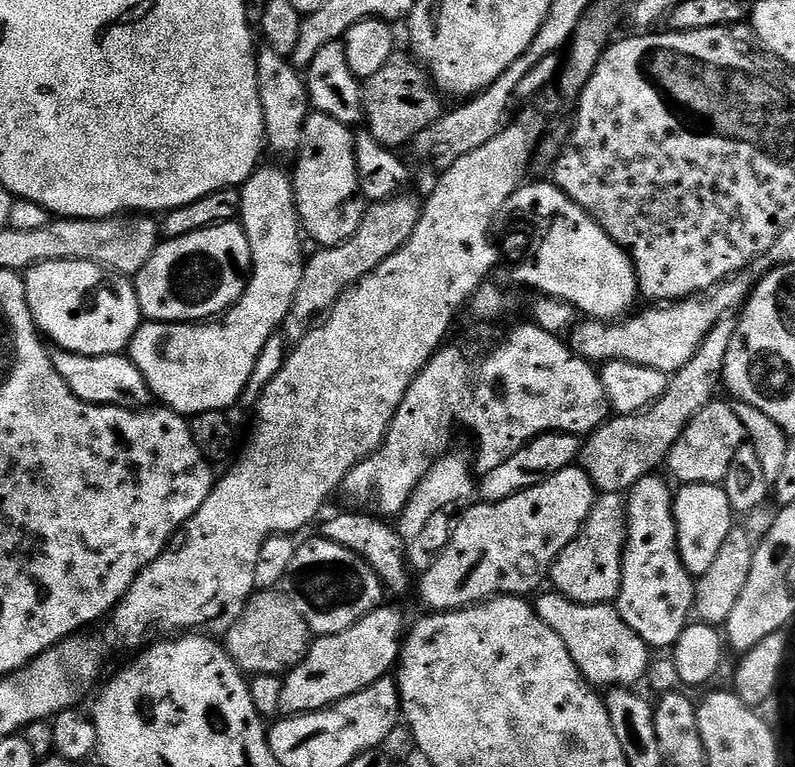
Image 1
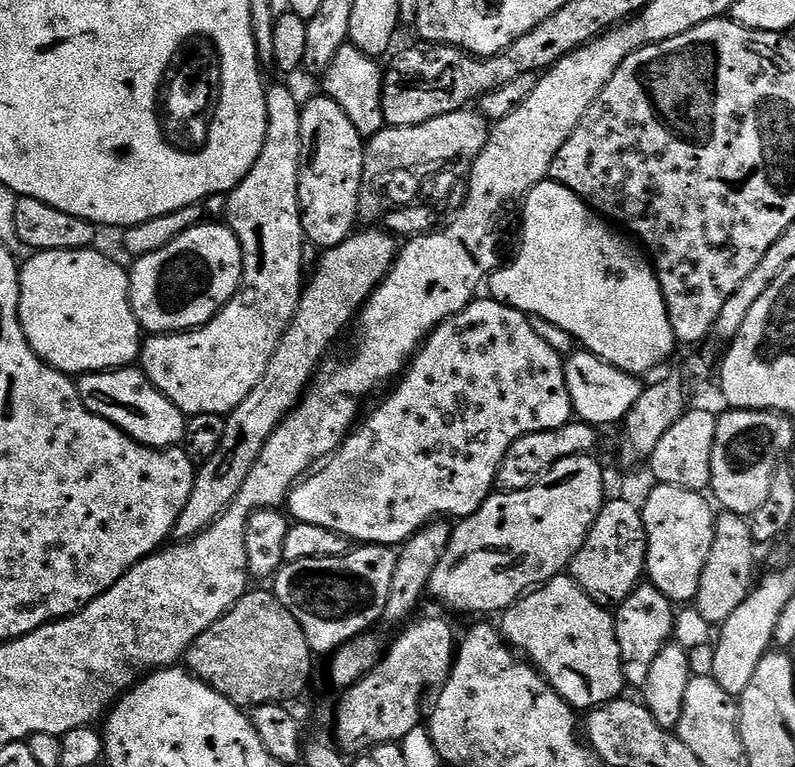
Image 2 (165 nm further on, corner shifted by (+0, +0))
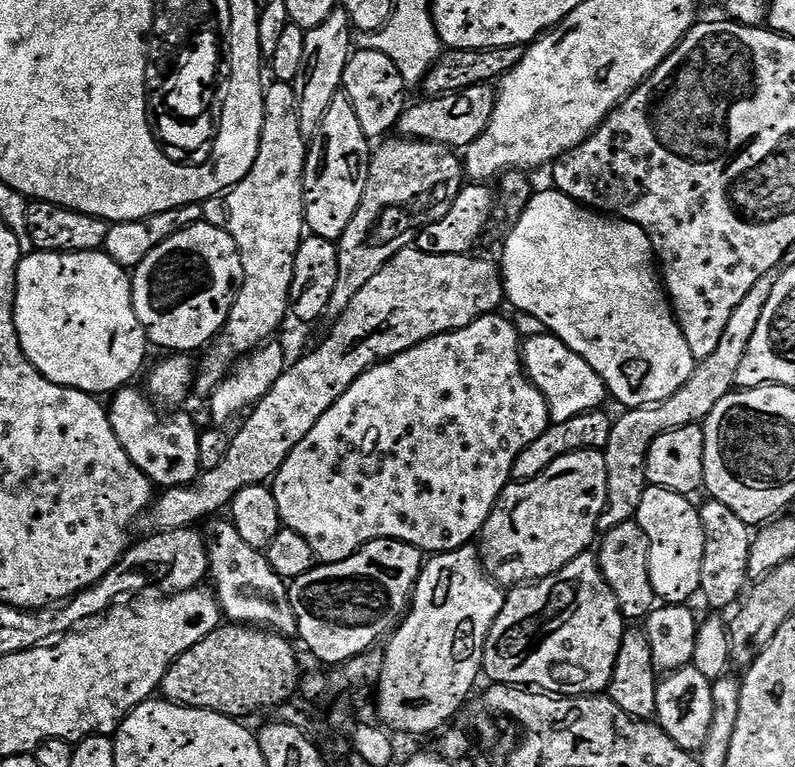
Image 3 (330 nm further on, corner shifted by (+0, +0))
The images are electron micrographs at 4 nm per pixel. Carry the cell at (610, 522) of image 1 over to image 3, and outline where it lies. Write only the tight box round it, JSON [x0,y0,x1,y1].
[598,520,658,621]

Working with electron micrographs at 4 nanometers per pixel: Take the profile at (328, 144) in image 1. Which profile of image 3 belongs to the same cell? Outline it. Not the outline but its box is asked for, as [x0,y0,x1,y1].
[304,93,374,242]

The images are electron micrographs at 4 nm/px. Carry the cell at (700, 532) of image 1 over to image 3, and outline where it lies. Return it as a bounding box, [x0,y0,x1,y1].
[635,488,704,604]

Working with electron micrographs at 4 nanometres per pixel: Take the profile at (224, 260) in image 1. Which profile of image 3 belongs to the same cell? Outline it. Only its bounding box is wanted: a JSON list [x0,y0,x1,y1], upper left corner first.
[131,223,244,354]

